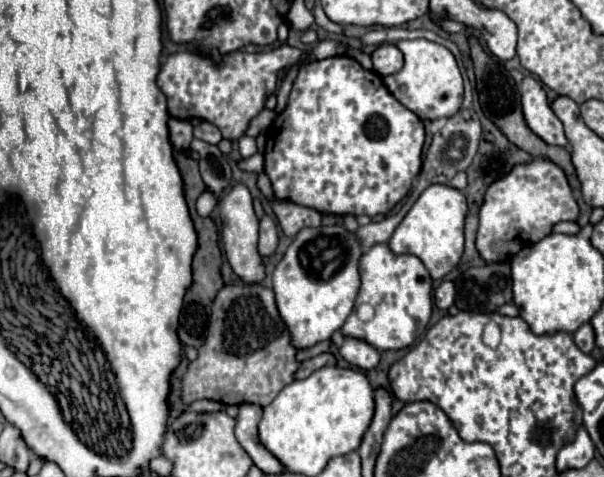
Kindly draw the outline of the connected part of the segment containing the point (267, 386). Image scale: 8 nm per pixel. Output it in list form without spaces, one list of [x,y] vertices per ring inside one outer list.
[[[224,285],[212,305],[206,343],[198,349],[198,359],[188,365],[188,373],[184,375],[184,401],[192,403],[196,399],[212,399],[226,405],[254,403],[266,407],[286,385],[296,381],[294,373],[300,367],[296,353],[298,349],[290,341],[290,331],[276,309],[272,289],[264,285]]]

